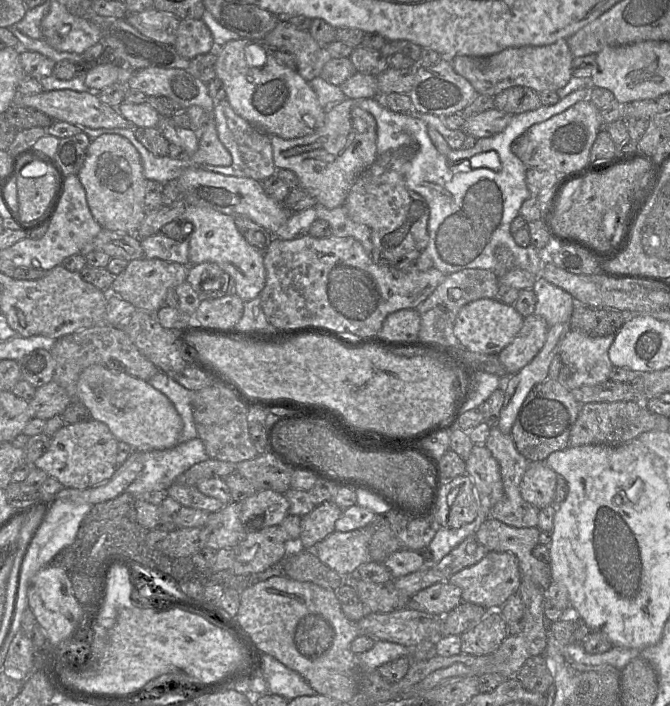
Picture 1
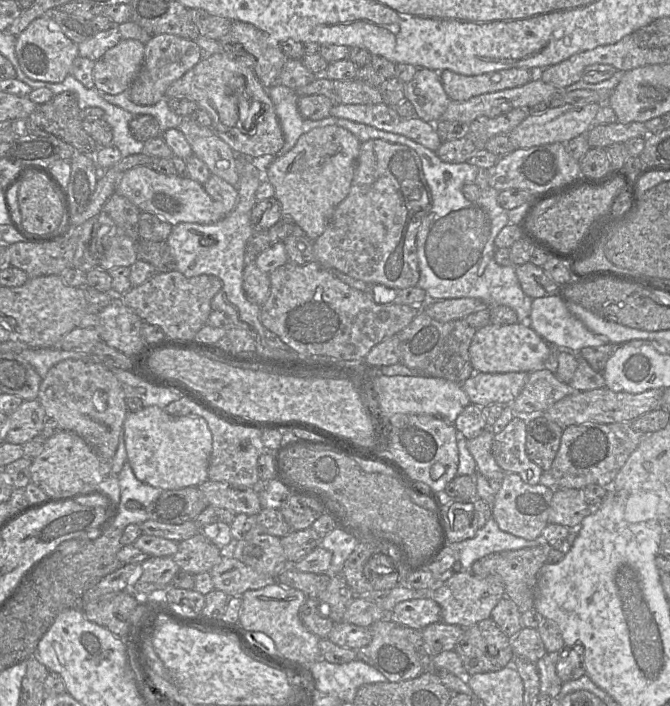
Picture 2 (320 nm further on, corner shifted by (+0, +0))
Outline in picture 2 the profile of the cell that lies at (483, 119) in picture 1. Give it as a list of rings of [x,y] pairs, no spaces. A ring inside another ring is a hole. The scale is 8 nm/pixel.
[[[564,104],[556,108],[548,108],[540,115],[529,114],[518,126],[516,126],[508,136],[515,148],[530,148],[551,143],[567,143],[580,134],[586,134],[594,125],[595,116],[601,104],[586,104],[574,106]]]

